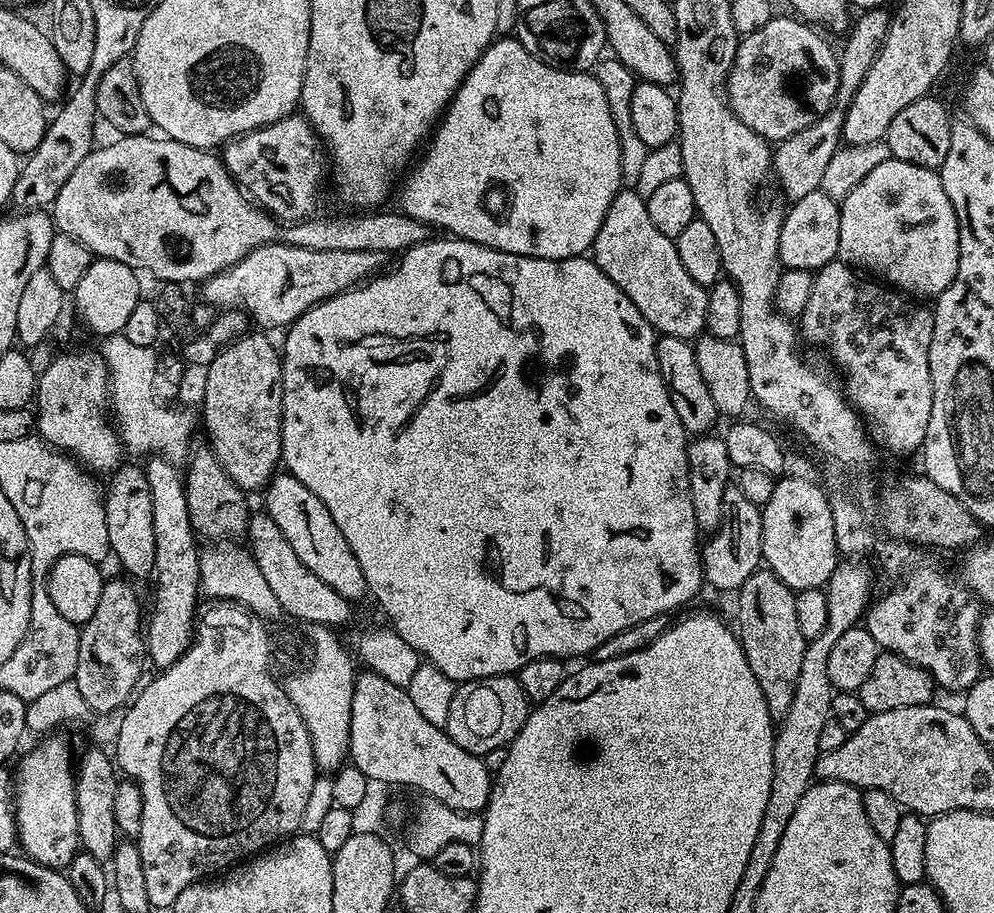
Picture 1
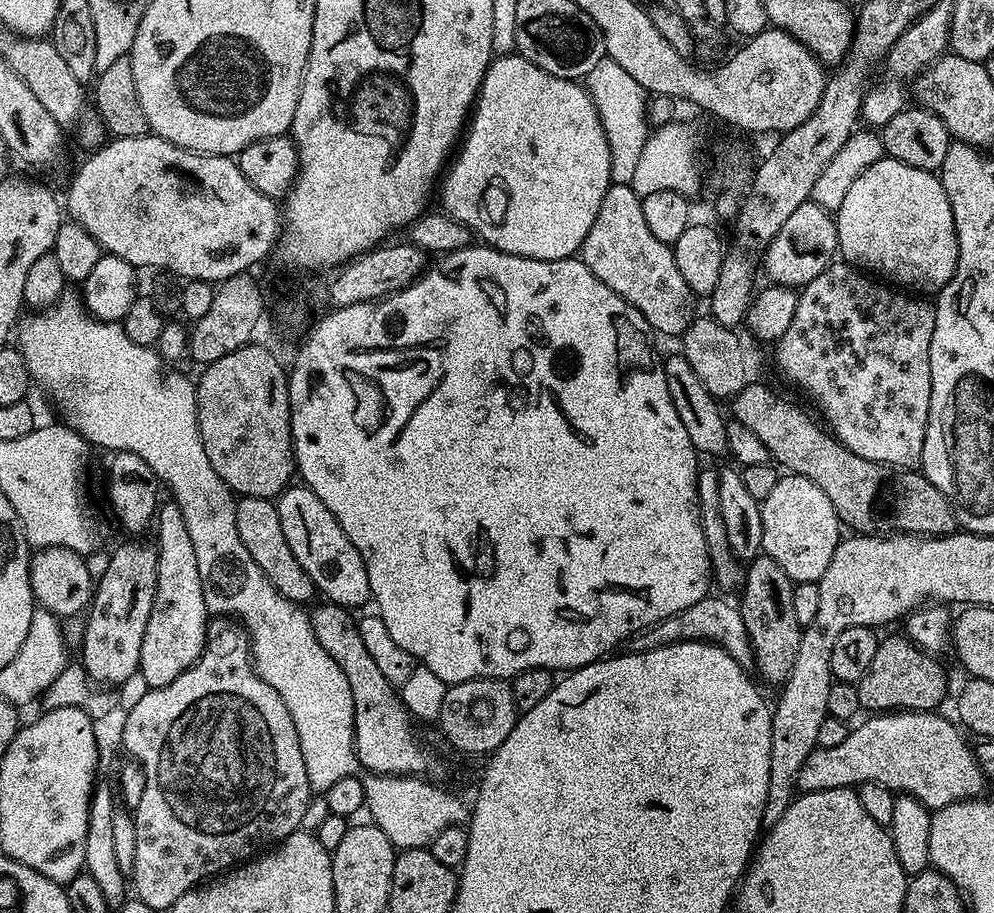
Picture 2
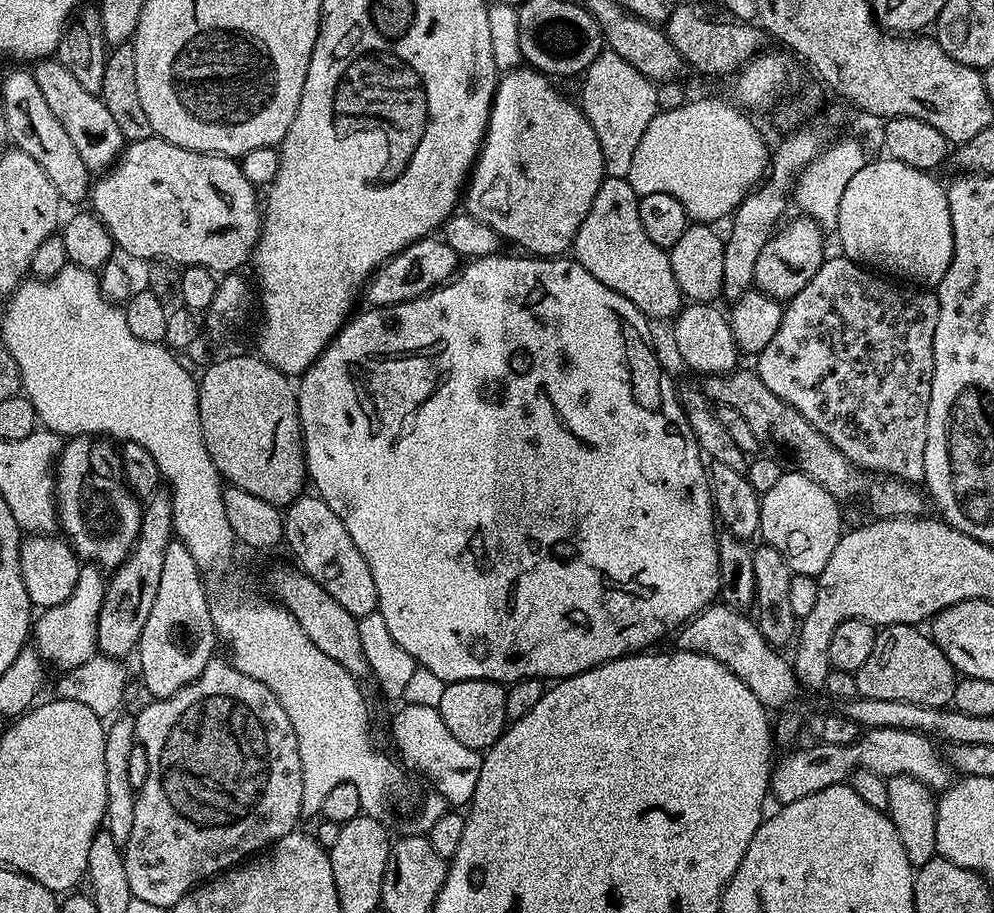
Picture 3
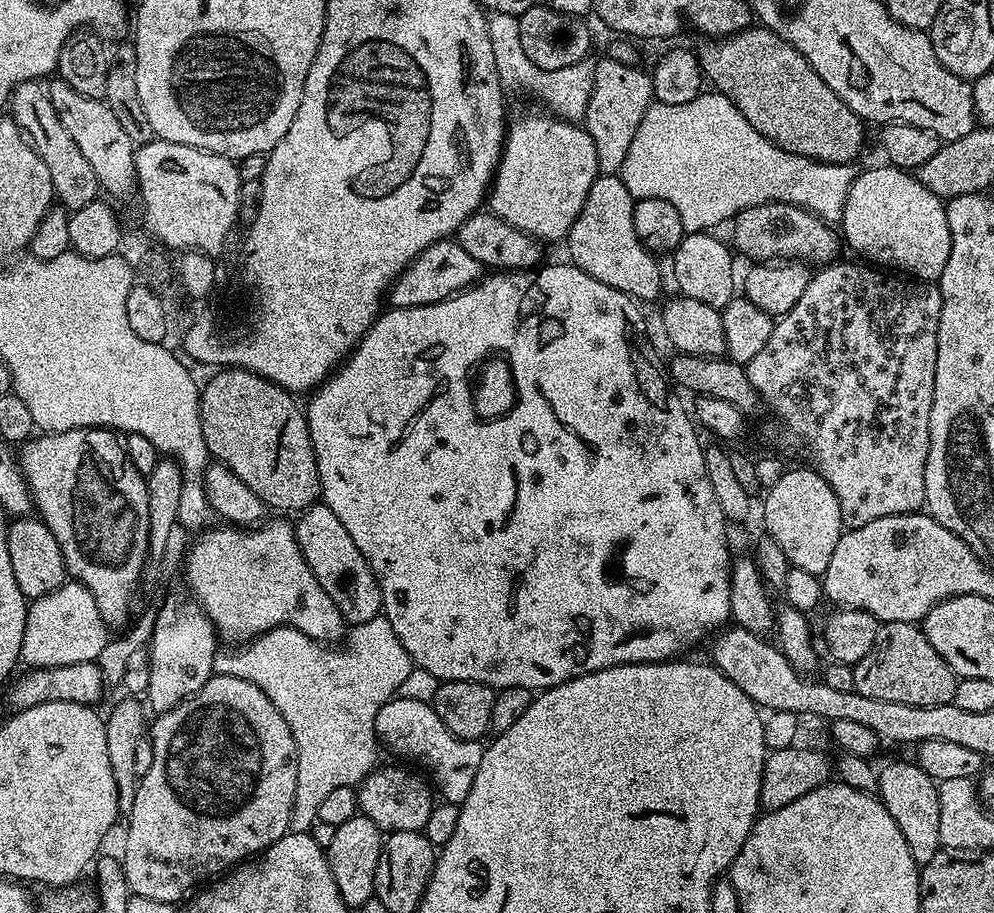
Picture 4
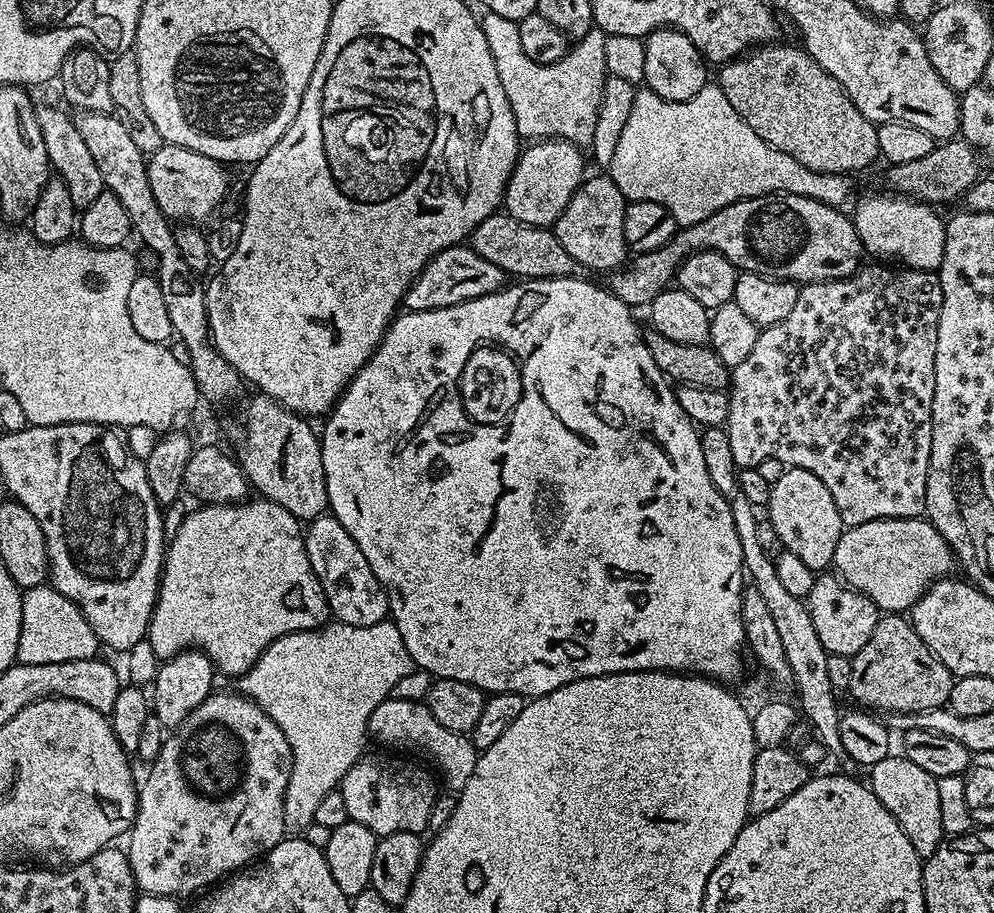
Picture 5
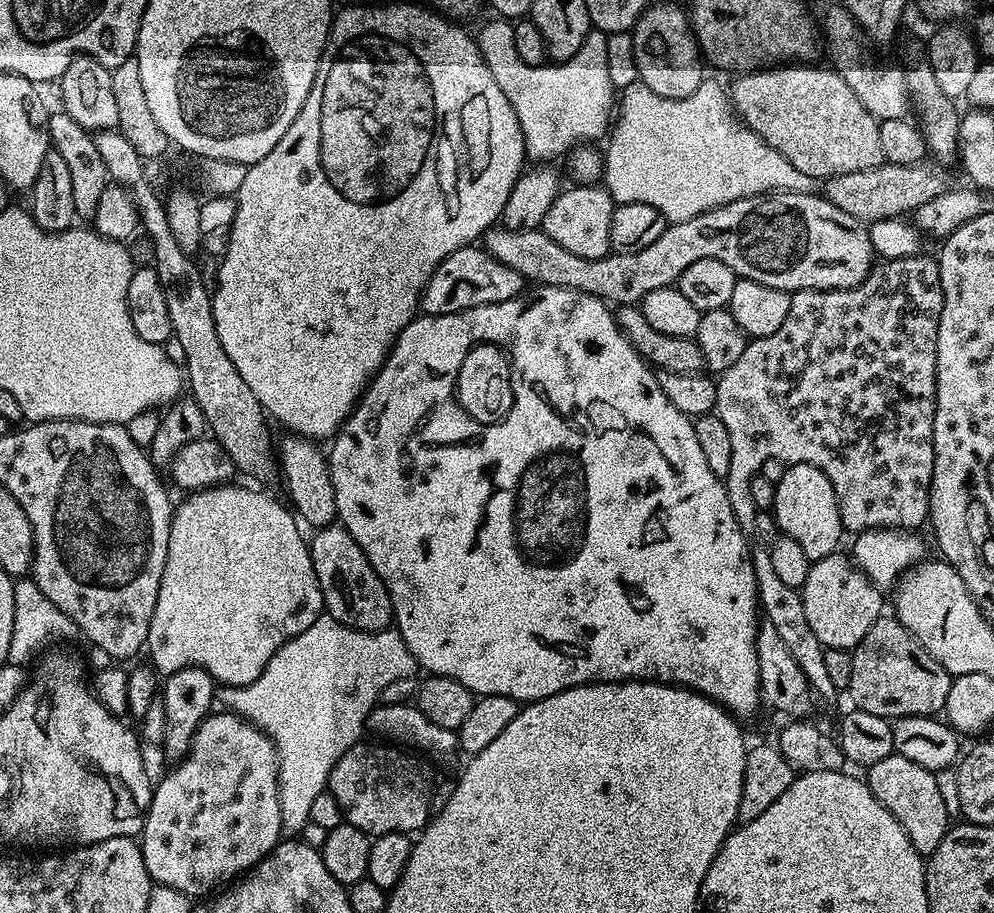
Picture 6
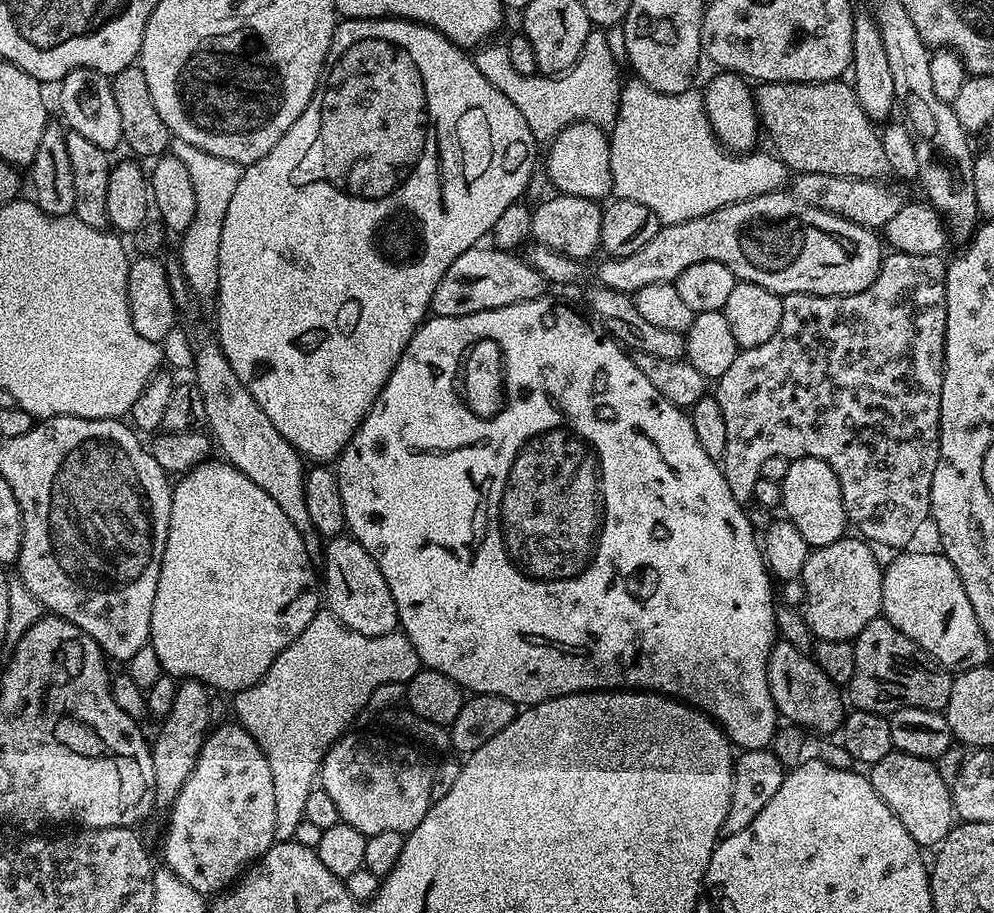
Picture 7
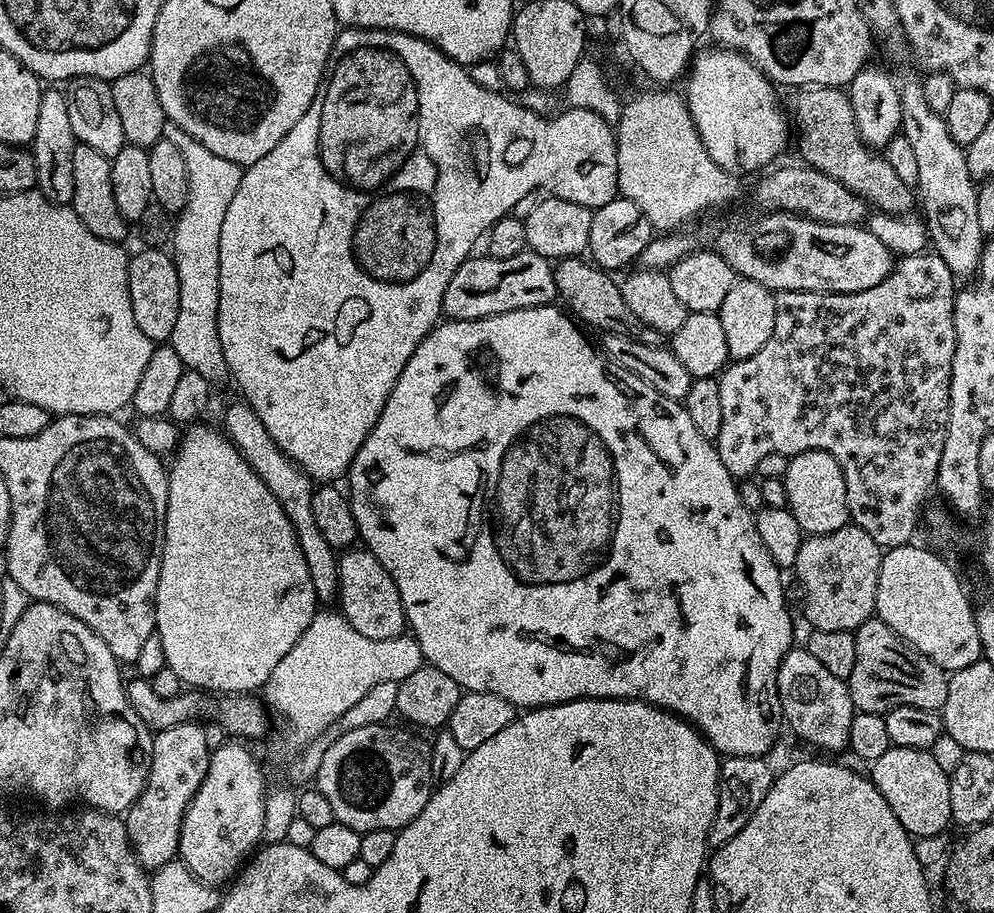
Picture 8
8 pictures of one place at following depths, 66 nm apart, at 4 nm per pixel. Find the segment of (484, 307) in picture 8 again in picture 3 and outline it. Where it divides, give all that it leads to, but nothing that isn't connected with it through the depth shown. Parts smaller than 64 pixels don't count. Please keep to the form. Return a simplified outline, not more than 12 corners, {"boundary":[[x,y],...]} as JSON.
{"boundary":[[435,235],[415,240],[369,276],[363,299],[385,308],[456,275],[458,257]]}

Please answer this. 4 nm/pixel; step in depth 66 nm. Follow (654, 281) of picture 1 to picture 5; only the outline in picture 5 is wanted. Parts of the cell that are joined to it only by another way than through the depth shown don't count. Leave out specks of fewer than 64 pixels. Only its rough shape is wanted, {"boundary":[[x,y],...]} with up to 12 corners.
{"boundary":[[589,175],[554,231],[581,269],[611,274],[630,256],[626,201]]}

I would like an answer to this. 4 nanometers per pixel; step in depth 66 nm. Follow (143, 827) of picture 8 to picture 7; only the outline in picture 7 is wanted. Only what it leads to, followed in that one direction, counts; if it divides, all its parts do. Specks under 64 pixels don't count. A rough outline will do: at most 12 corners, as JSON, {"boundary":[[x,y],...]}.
{"boundary":[[179,681],[151,741],[157,805],[171,805],[210,731],[209,689]]}

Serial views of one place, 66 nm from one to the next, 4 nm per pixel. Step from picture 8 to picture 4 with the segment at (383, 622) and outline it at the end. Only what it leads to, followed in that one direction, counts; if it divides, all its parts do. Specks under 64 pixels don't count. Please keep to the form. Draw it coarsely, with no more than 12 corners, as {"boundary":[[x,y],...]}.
{"boundary":[[327,504],[295,517],[322,590],[355,626],[381,615],[378,582]]}

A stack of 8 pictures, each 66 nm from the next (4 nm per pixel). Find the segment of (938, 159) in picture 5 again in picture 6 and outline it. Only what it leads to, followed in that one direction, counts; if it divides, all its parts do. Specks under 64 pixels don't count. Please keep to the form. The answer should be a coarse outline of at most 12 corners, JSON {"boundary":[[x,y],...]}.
{"boundary":[[936,162],[829,176],[823,195],[871,226],[949,191]]}

